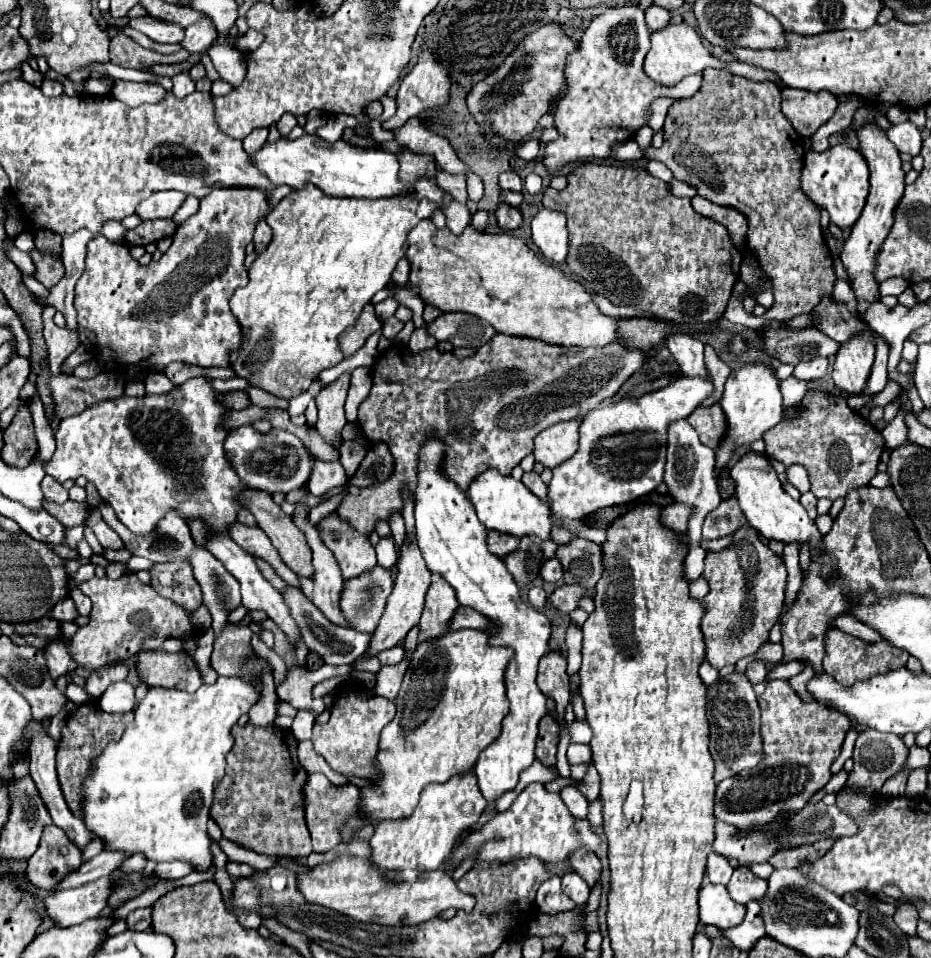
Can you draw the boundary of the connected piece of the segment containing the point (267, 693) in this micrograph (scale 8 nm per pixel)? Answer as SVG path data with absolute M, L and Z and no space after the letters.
M266 669L262 673L264 688L262 690L262 699L250 709L250 723L258 725L258 727L266 727L272 725L276 719L276 703L278 703L278 695L276 695L276 687L272 674L273 669Z

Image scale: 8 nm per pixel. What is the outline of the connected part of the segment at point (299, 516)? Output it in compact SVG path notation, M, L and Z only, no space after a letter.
M304 501L296 503L296 511L292 515L292 521L296 523L296 527L300 531L304 531L306 541L312 549L312 565L314 565L314 605L320 607L320 611L334 623L334 625L346 625L340 607L338 607L338 599L340 599L340 591L342 591L342 575L340 575L340 567L336 563L336 557L332 555L332 551L322 543L316 527L310 523L308 519L310 507Z

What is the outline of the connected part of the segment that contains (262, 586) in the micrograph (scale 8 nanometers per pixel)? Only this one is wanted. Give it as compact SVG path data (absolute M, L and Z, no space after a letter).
M214 537L208 547L206 547L218 561L224 563L224 567L228 567L228 571L232 571L232 575L240 581L240 587L242 587L242 605L246 609L262 609L264 613L268 613L270 619L276 621L276 625L288 635L290 643L294 645L296 639L300 637L300 629L296 627L296 623L292 621L290 617L290 611L286 607L286 603L282 601L282 595L262 577L262 573L258 571L256 563L254 563L254 557L250 553L246 553L242 547L238 547L230 537Z

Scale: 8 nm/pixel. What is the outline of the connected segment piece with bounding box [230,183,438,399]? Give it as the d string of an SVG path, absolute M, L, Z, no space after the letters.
M306 183L304 189L294 189L284 197L266 217L274 231L270 247L254 261L250 283L244 289L238 289L230 299L232 313L242 325L242 341L256 343L268 335L268 345L240 345L240 349L232 351L234 373L276 397L292 399L304 393L316 373L334 367L344 359L338 349L338 335L354 325L372 295L388 285L396 263L404 257L402 249L408 233L418 221L432 217L436 209L436 203L412 199L412 195L392 195L388 199L330 197L318 187L312 187L312 183Z

